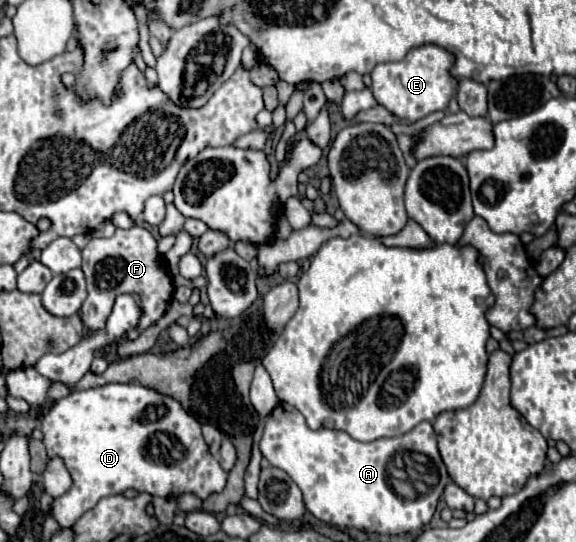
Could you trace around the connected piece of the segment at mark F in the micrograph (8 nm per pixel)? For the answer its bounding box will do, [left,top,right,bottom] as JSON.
[81,226,173,340]

